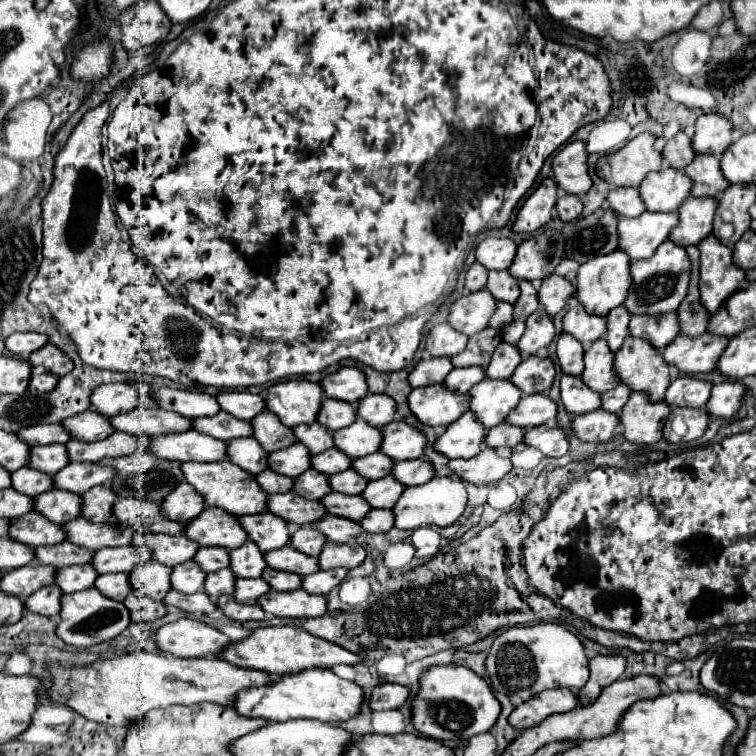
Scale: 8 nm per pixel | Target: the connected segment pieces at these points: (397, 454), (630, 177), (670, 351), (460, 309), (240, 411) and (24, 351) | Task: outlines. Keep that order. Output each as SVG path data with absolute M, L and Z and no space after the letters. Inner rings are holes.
M395 420L383 428L383 444L381 452L393 460L413 460L425 454L427 436L409 426L405 420Z
M643 132L627 142L621 150L599 158L597 174L615 186L637 186L643 176L661 170L663 156L655 150L655 134Z
M705 332L703 336L677 336L665 350L663 358L673 364L681 374L699 374L715 370L723 348L727 348L727 336L715 336Z
M485 288L479 292L469 292L453 302L449 324L463 332L465 336L475 336L487 328L487 320L497 310L497 300Z
M225 390L217 394L217 402L223 412L229 412L231 416L237 416L241 420L253 420L259 412L267 408L259 394L237 392L237 390Z
M17 332L5 340L5 346L9 348L9 352L23 360L29 358L29 354L33 354L35 350L43 348L45 344L47 344L47 336L35 334L35 332Z

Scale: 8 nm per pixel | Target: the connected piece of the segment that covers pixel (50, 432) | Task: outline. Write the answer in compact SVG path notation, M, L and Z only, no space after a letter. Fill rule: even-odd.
M47 424L47 426L31 426L23 428L19 432L19 438L29 442L31 446L39 444L67 444L71 440L71 434L63 424Z

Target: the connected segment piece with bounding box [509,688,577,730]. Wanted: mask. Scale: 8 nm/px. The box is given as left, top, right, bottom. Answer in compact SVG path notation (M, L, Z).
M555 688L551 692L541 692L539 696L533 696L531 700L519 704L511 716L509 724L515 730L531 728L539 722L543 722L547 716L557 712L569 712L577 706L577 696L569 688Z

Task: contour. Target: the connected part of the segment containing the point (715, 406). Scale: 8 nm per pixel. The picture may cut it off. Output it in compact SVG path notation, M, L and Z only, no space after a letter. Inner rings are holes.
M721 382L711 390L711 398L707 402L707 412L715 418L731 418L743 406L747 394L747 386L741 382Z

